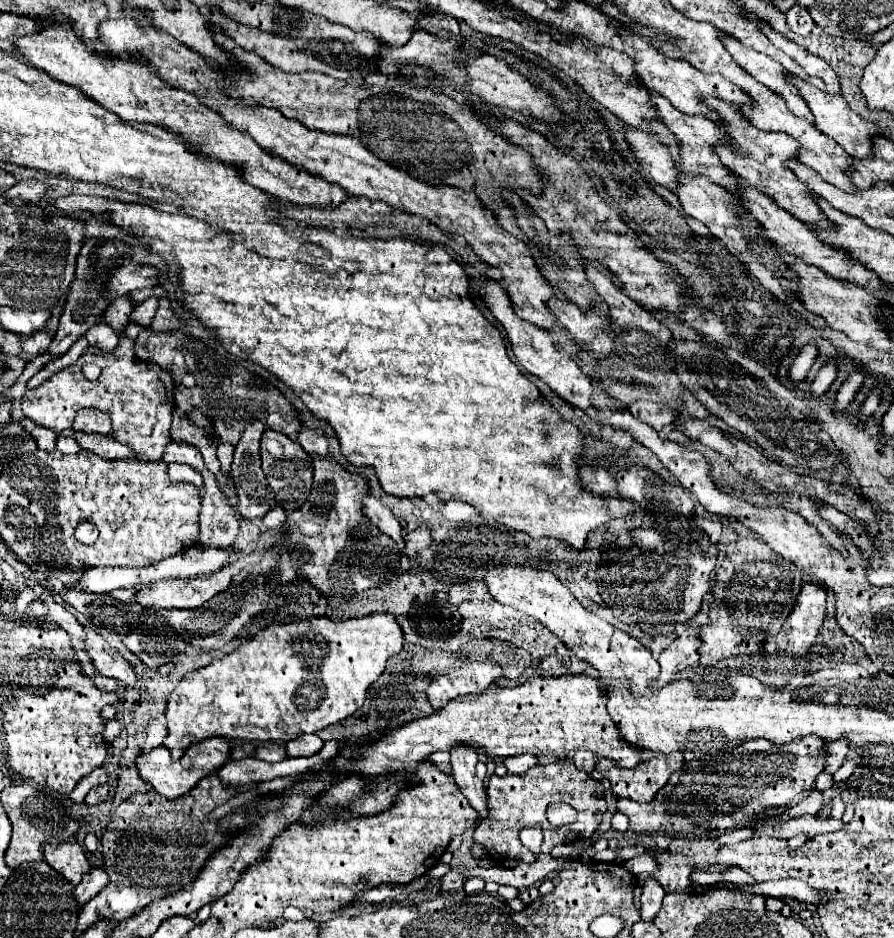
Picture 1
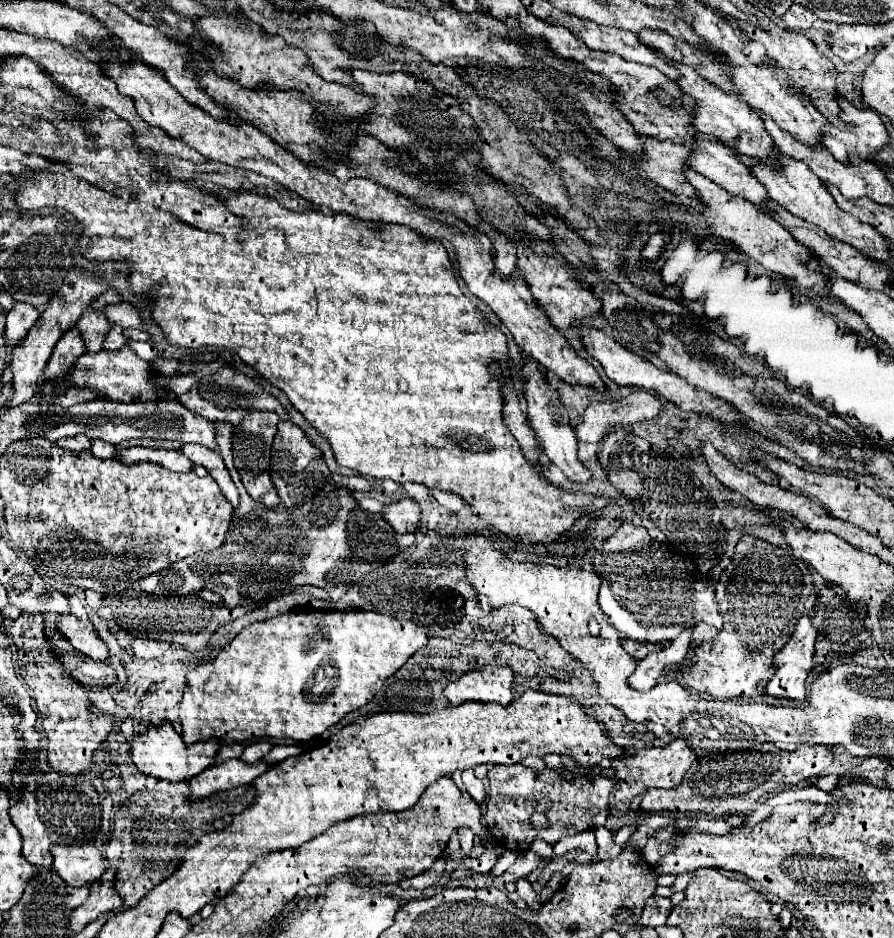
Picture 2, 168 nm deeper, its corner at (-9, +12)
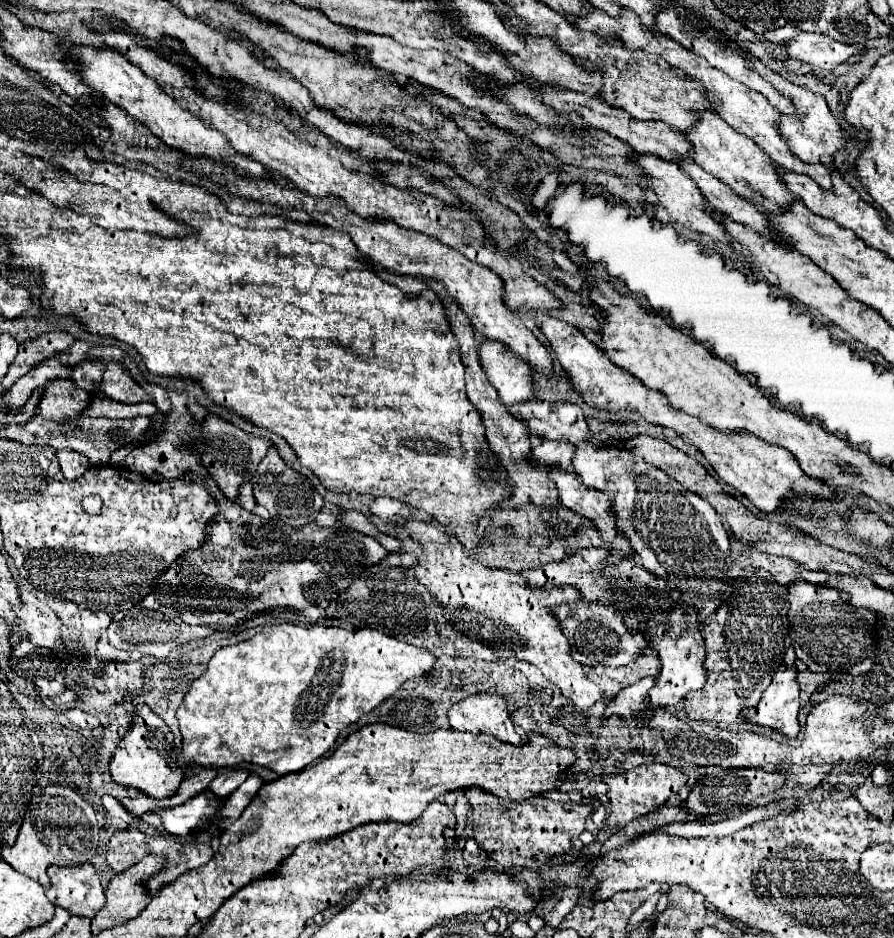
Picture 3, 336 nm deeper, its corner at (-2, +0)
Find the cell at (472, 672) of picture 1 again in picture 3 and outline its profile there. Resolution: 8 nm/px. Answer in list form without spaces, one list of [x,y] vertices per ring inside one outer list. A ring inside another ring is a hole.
[[[480,691],[452,703],[448,711],[452,729],[470,733],[490,733],[500,741],[522,745],[524,739],[518,735],[514,723],[510,721],[506,701],[502,695]]]

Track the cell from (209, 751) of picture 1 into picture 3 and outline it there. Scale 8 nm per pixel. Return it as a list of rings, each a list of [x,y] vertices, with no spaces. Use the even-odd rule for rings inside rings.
[[[136,721],[130,727],[130,731],[122,737],[122,741],[116,749],[116,753],[110,761],[110,773],[116,783],[126,785],[126,787],[136,787],[142,793],[146,793],[150,797],[158,797],[158,799],[174,795],[184,779],[182,767],[170,767],[166,763],[166,753],[158,751],[156,747],[150,745],[150,731],[144,727],[144,723],[140,725]]]

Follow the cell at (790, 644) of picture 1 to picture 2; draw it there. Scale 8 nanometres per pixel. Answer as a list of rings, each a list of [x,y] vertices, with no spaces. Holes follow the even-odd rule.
[[[803,615],[787,645],[775,655],[775,675],[765,685],[765,695],[797,703],[805,701],[805,679],[811,671],[815,641],[817,631],[811,627],[809,615]]]

